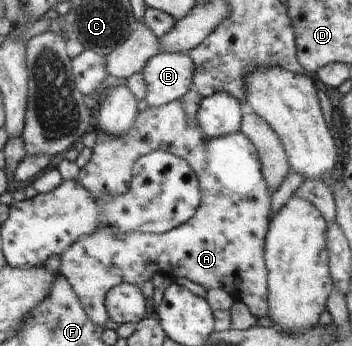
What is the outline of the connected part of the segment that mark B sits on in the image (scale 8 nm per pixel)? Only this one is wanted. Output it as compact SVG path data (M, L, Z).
M160 51L152 56L143 69L146 82L145 102L148 108L159 108L178 100L193 89L193 62L185 53L164 53Z

